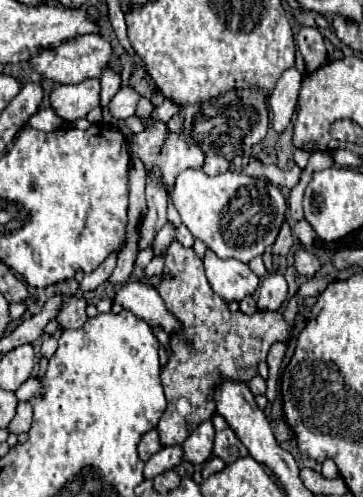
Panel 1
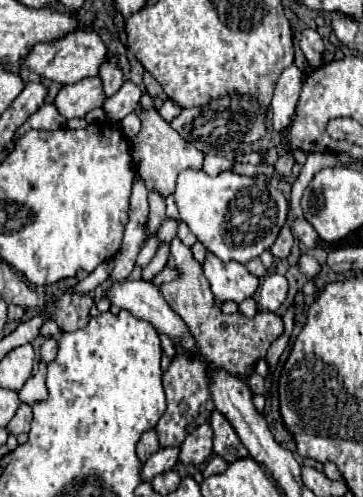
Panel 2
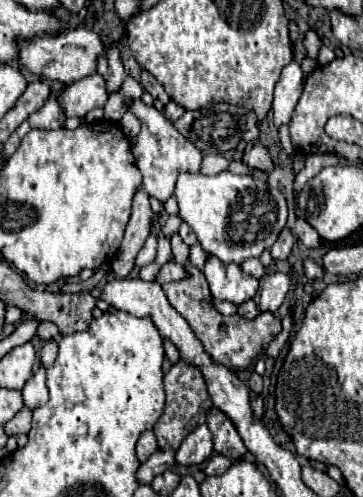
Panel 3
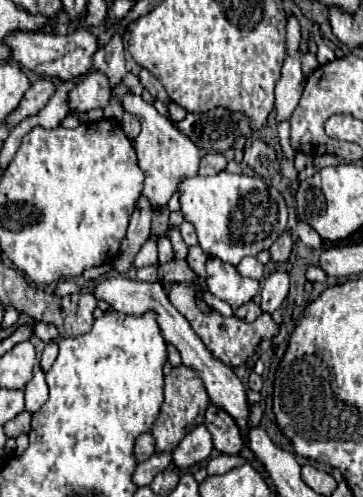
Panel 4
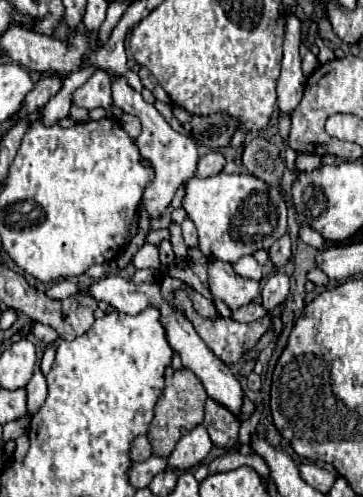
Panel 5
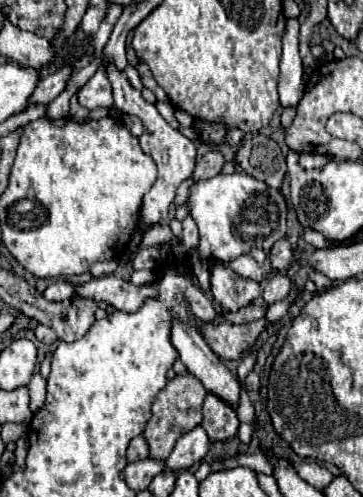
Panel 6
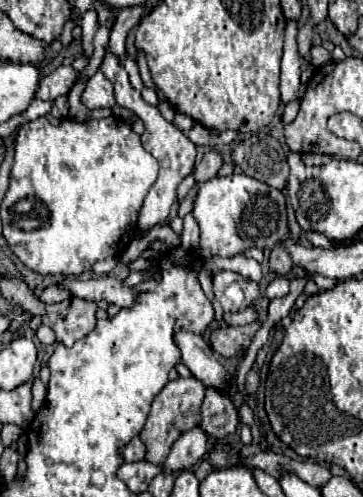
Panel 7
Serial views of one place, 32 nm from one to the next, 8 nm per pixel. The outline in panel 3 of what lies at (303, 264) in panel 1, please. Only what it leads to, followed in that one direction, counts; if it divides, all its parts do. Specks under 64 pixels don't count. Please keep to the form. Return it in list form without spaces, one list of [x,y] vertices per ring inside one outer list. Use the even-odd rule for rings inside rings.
[[[306,258],[306,260],[304,260],[304,274],[306,274],[308,280],[316,280],[316,278],[322,278],[324,270],[322,270],[322,266],[318,266],[312,258]]]

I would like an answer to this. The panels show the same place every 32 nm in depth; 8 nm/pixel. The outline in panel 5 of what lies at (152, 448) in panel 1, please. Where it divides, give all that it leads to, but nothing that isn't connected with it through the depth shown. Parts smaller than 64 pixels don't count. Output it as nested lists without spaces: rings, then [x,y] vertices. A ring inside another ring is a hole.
[[[142,434],[132,442],[132,460],[142,462],[142,460],[148,460],[150,456],[152,456],[152,442],[146,434]]]

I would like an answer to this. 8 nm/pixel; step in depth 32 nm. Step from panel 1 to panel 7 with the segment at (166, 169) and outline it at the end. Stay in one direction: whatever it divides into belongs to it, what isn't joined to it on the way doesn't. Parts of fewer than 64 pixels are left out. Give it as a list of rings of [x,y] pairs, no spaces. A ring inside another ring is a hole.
[[[108,54],[104,56],[102,60],[102,66],[100,70],[106,74],[106,78],[112,82],[114,86],[114,98],[116,98],[116,104],[122,106],[122,108],[128,108],[134,116],[138,116],[142,122],[144,122],[144,134],[140,136],[142,138],[142,146],[146,152],[150,152],[156,160],[158,160],[158,166],[160,166],[160,174],[158,174],[158,180],[154,182],[154,186],[150,188],[150,192],[146,194],[144,198],[144,204],[142,204],[142,210],[140,210],[140,218],[138,218],[138,228],[140,230],[150,230],[152,226],[164,222],[168,218],[168,212],[170,212],[170,206],[174,204],[176,200],[176,188],[178,184],[192,174],[194,170],[194,158],[196,158],[196,146],[184,136],[182,130],[178,130],[176,126],[172,126],[170,122],[166,122],[162,118],[162,114],[158,112],[156,106],[150,106],[142,100],[140,92],[132,88],[132,84],[128,82],[128,74],[126,70],[120,66],[118,58]]]

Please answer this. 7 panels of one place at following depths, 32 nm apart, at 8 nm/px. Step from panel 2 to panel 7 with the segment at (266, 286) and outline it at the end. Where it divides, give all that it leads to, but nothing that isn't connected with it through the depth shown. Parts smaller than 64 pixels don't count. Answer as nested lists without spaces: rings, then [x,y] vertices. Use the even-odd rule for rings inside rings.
[[[276,276],[270,284],[268,284],[268,288],[266,288],[266,292],[264,292],[264,296],[268,298],[268,300],[274,300],[274,298],[284,298],[286,294],[288,294],[288,278],[286,276]]]

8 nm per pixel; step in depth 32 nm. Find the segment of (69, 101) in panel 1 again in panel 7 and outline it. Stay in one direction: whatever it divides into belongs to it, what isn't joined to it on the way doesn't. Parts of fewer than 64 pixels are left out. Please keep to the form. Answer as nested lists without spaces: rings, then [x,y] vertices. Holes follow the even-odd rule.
[[[96,72],[84,92],[82,92],[82,104],[88,108],[88,110],[94,110],[94,108],[114,108],[114,96],[112,96],[112,82],[104,76],[104,72]]]

